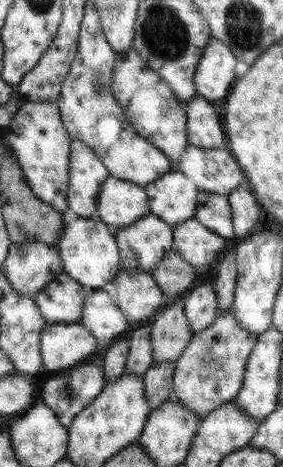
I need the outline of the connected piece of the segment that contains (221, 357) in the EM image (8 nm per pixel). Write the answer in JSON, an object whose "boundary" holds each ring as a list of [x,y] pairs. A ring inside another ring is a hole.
{"boundary":[[[231,311],[216,316],[206,329],[193,334],[182,356],[175,361],[173,399],[200,419],[232,402],[242,389],[246,363],[258,337],[258,333],[242,329]]]}

